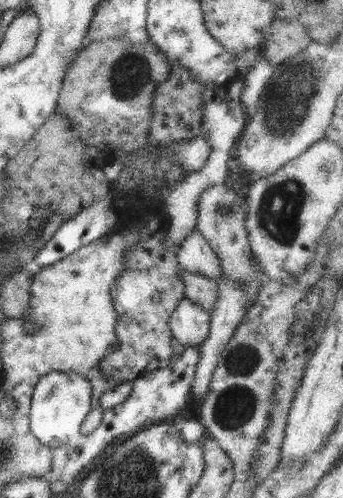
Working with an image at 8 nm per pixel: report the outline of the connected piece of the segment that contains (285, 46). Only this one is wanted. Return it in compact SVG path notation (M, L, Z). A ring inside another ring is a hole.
M276 18L271 28L271 34L261 45L263 58L270 64L283 64L284 61L298 56L313 42L298 23Z

